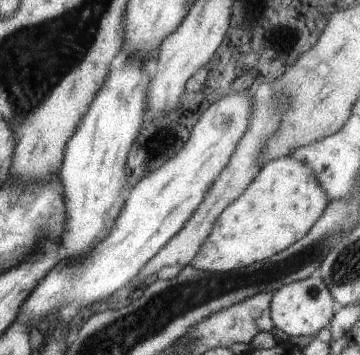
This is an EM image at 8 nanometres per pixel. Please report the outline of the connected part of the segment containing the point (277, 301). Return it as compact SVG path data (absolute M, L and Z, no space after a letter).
M308 277L282 285L273 292L269 315L278 330L291 336L315 336L324 327L328 327L338 307L322 278Z

